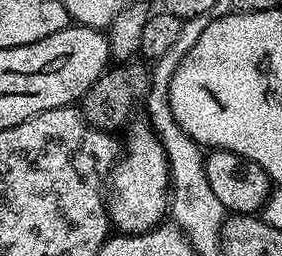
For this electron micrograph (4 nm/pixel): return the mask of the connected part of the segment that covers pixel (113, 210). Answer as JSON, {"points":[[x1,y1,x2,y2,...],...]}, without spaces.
{"points":[[146,119,138,120,129,122,125,130,124,152,114,162,108,178,106,211,110,215,111,226,122,235,143,233,156,228,163,224,171,208,171,180,165,149,151,129,150,122]]}

